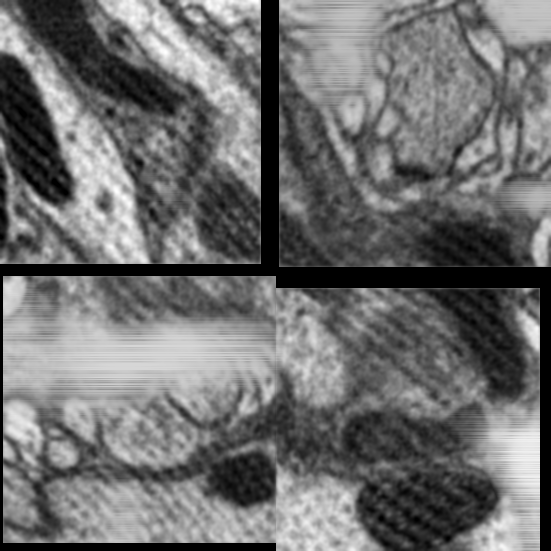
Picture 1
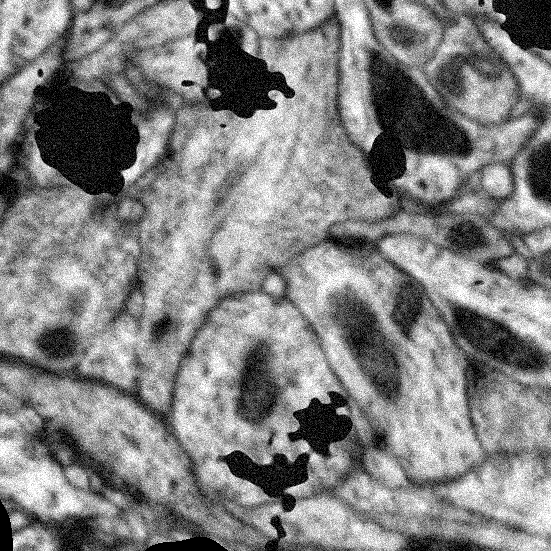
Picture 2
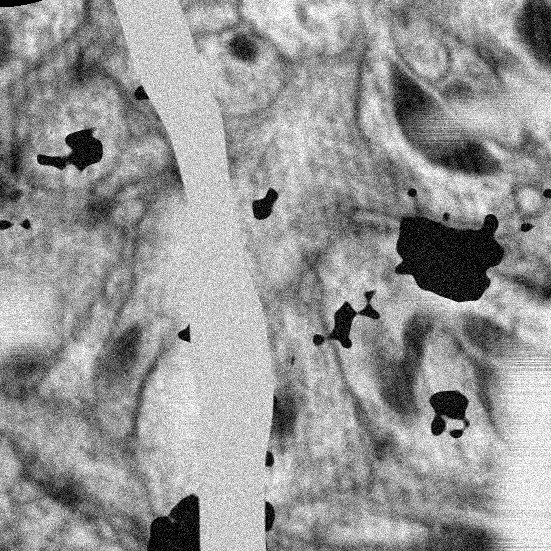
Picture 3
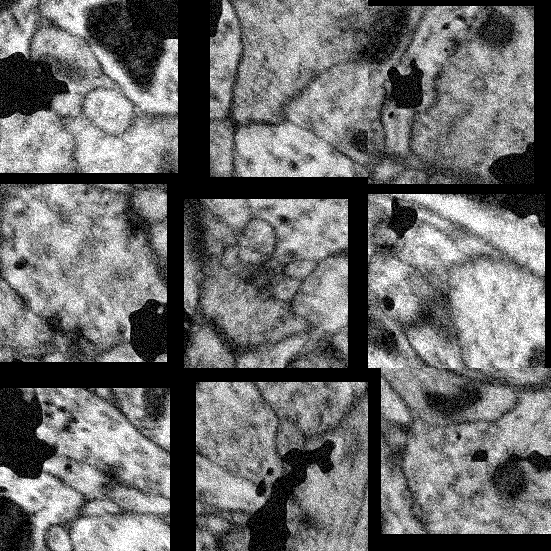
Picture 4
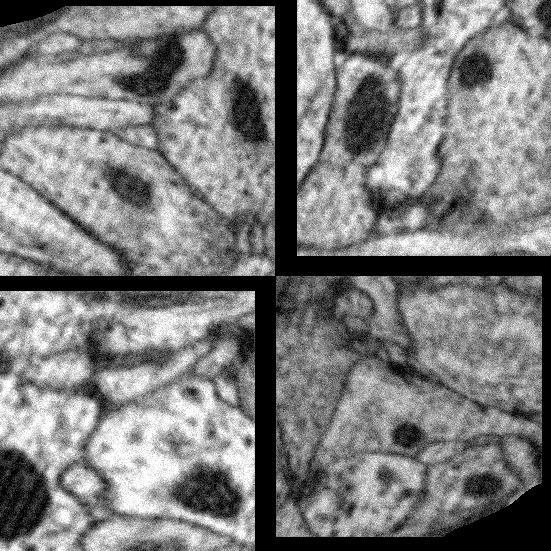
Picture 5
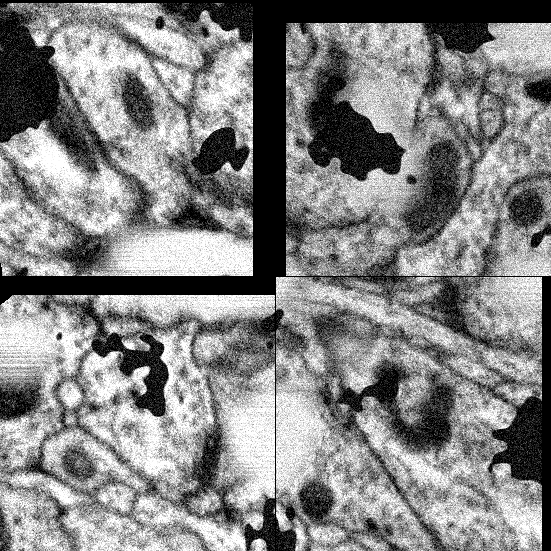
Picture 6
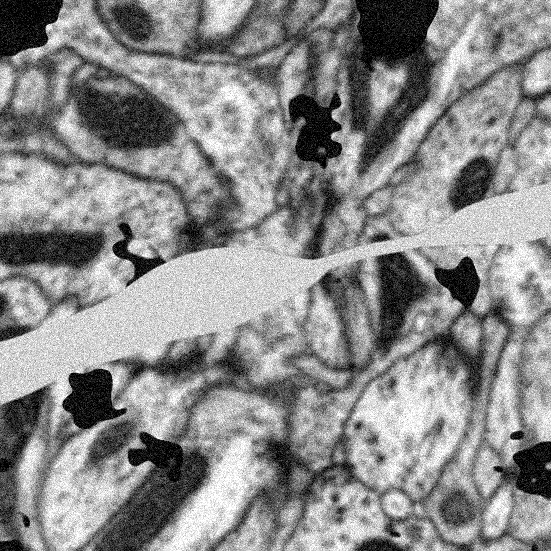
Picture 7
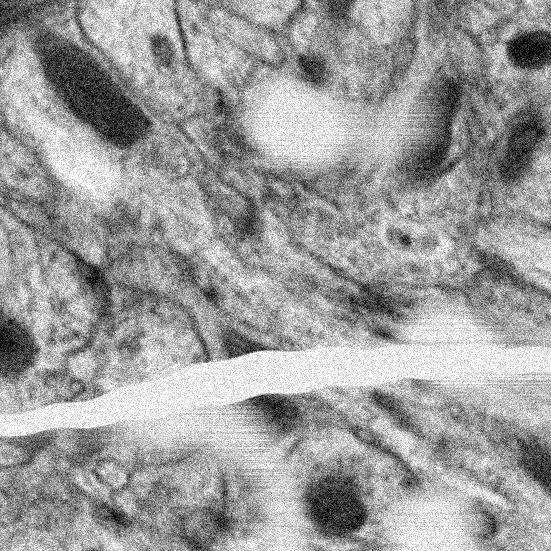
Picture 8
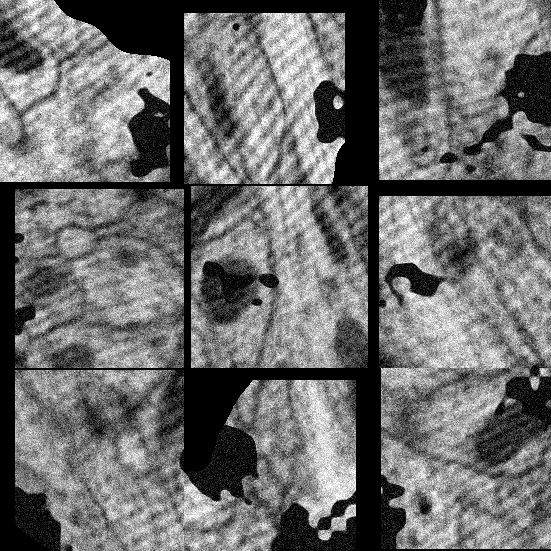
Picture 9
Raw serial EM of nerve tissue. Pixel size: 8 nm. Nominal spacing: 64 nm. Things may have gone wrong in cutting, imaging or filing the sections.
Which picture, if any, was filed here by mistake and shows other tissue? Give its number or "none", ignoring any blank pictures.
1

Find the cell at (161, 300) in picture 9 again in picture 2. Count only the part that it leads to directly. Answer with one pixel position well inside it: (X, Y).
(426, 154)

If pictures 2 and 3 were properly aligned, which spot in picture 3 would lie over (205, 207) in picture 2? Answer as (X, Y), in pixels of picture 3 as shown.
(245, 193)

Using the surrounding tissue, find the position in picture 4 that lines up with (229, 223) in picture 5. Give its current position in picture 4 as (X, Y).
(267, 401)

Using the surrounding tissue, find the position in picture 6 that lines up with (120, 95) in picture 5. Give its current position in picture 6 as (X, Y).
(175, 28)

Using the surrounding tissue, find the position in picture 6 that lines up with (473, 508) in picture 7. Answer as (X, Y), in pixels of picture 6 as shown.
(86, 473)

